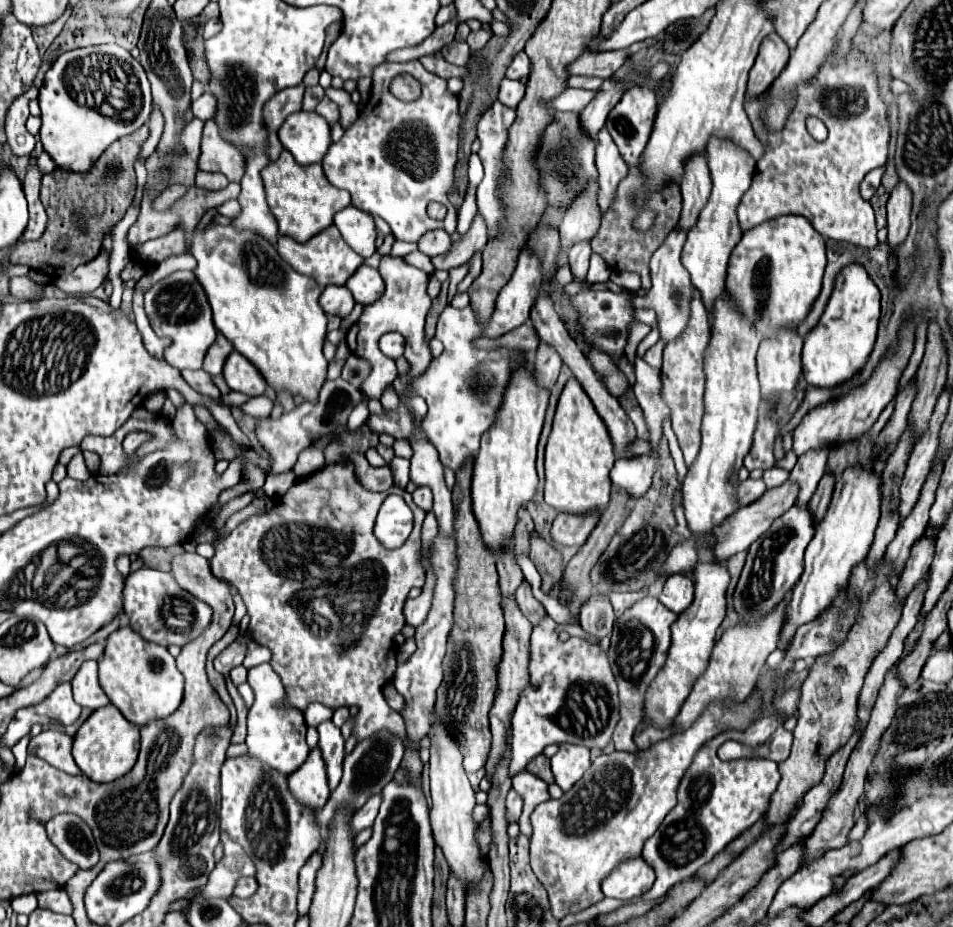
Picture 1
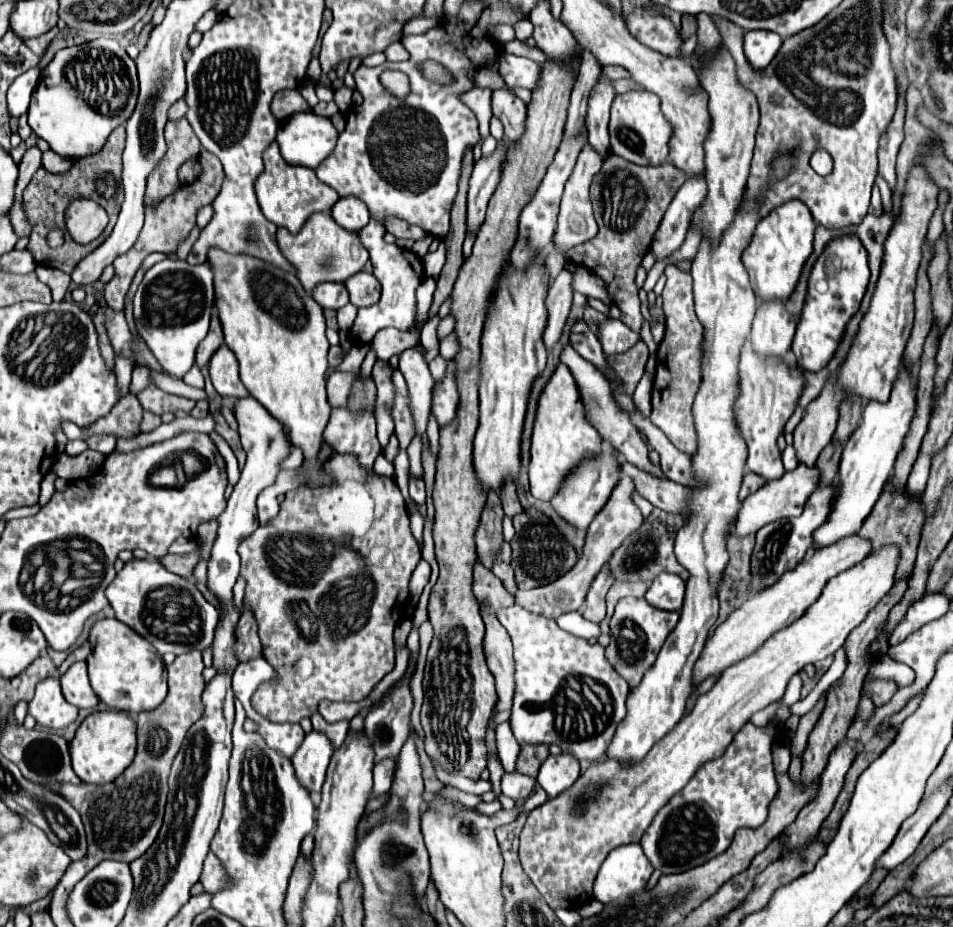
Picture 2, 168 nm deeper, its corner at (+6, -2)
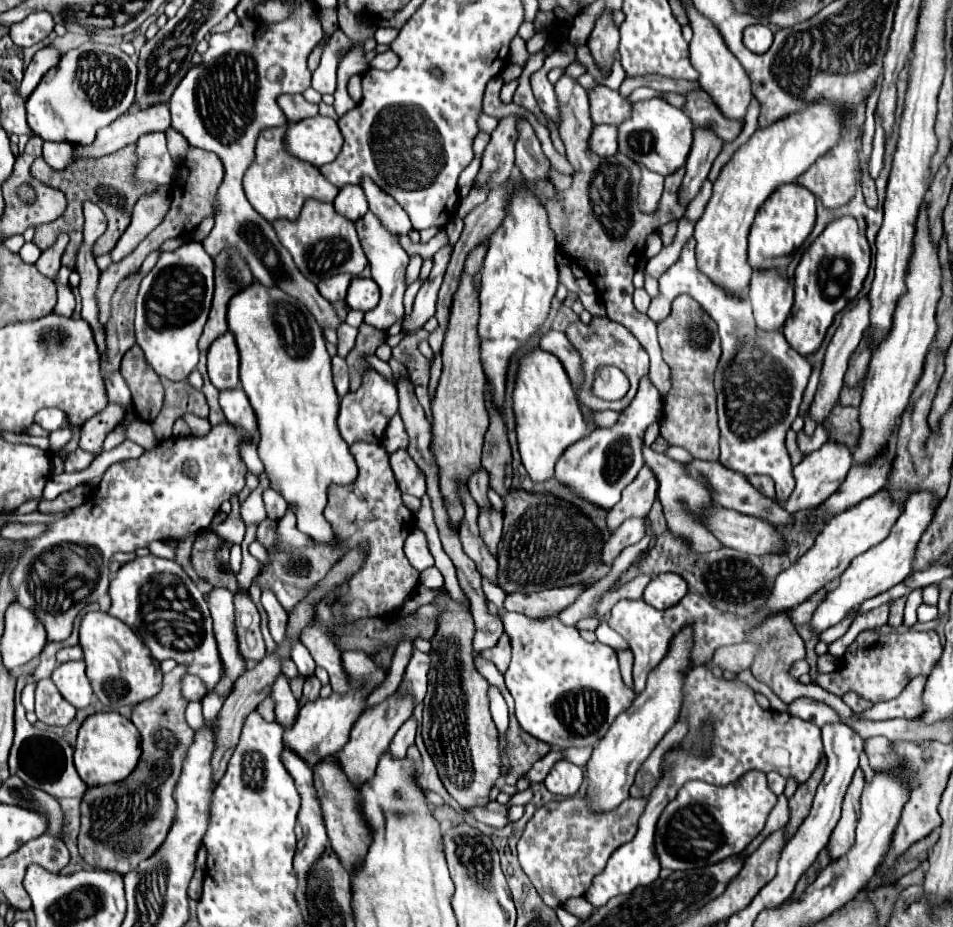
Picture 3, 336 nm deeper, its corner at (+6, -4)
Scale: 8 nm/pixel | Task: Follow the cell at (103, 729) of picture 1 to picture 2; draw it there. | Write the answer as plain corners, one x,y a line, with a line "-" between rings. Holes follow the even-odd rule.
95,711
91,713
75,733
71,741
73,769
81,781
93,785
105,785
115,781
135,757
135,721
127,713
119,711

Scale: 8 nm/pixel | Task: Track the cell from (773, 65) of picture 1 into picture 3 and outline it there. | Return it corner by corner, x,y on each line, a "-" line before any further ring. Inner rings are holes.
751,25
743,31
743,45
753,53
765,53
771,47
773,33
767,25

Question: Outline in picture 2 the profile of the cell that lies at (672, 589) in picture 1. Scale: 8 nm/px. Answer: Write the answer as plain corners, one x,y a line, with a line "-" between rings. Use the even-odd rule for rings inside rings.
661,573
651,583
649,591
645,593
645,599
649,601
649,605
657,609
679,611
683,605
683,595
685,595
685,581
679,575

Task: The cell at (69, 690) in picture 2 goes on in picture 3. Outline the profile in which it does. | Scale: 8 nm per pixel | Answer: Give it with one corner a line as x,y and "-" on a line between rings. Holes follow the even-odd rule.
69,661
59,665
53,675
53,683
57,685
59,693
75,707
85,709
93,701
93,689
85,675
85,661

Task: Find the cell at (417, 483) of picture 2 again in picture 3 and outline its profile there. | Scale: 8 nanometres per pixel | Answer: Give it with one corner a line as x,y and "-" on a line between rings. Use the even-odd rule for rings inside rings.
405,449
391,455
391,469
403,493
409,493
415,497
421,497
425,493
425,475

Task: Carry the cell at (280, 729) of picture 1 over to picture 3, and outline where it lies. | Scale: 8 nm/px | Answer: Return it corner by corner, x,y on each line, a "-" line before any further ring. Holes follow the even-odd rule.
279,675
275,679
275,685
271,685
269,697
275,703
275,723
283,725
283,729
291,729
295,725
299,705
291,693
291,687
289,687
289,681
285,675

